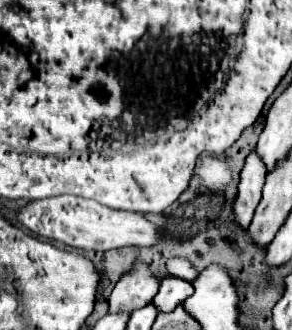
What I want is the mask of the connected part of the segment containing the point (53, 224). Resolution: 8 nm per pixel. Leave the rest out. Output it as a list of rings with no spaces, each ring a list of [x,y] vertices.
[[[59,195],[51,199],[33,201],[17,213],[17,219],[33,233],[47,239],[61,241],[81,251],[109,251],[109,249],[117,249],[125,245],[151,247],[163,239],[163,231],[139,213],[117,211],[117,209],[99,205],[97,201],[77,199],[71,195]]]

